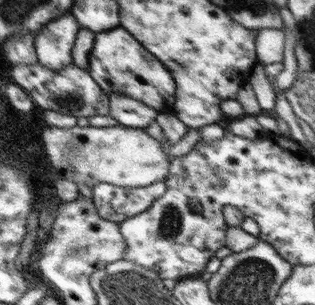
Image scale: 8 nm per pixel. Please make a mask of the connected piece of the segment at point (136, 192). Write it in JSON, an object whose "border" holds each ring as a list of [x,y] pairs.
{"border":[[[164,181],[151,183],[147,187],[119,187],[110,183],[98,183],[92,186],[91,200],[101,217],[120,223],[128,217],[145,212],[166,189]]]}

